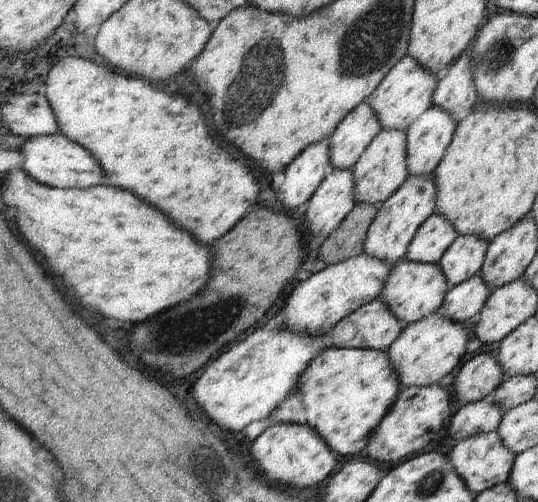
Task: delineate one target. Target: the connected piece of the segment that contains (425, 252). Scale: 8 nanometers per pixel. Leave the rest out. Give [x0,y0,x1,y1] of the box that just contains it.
[406,213,457,264]

